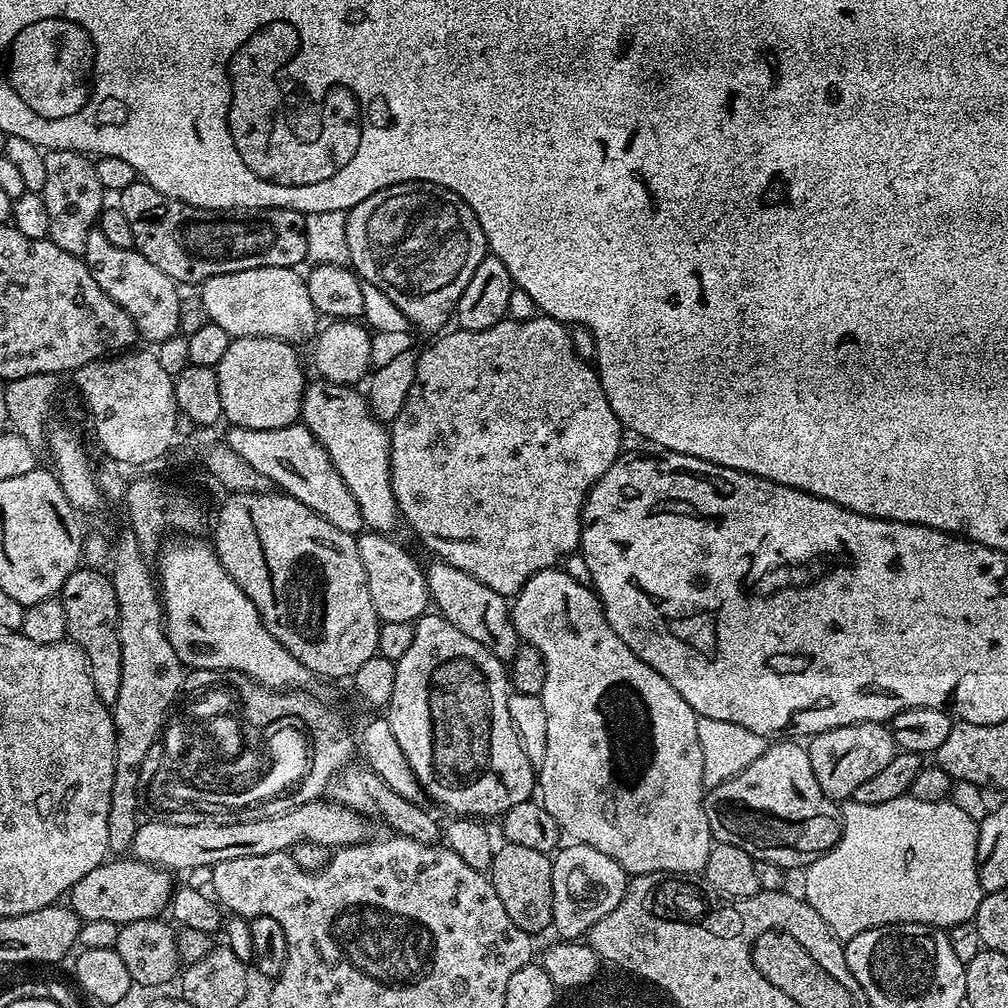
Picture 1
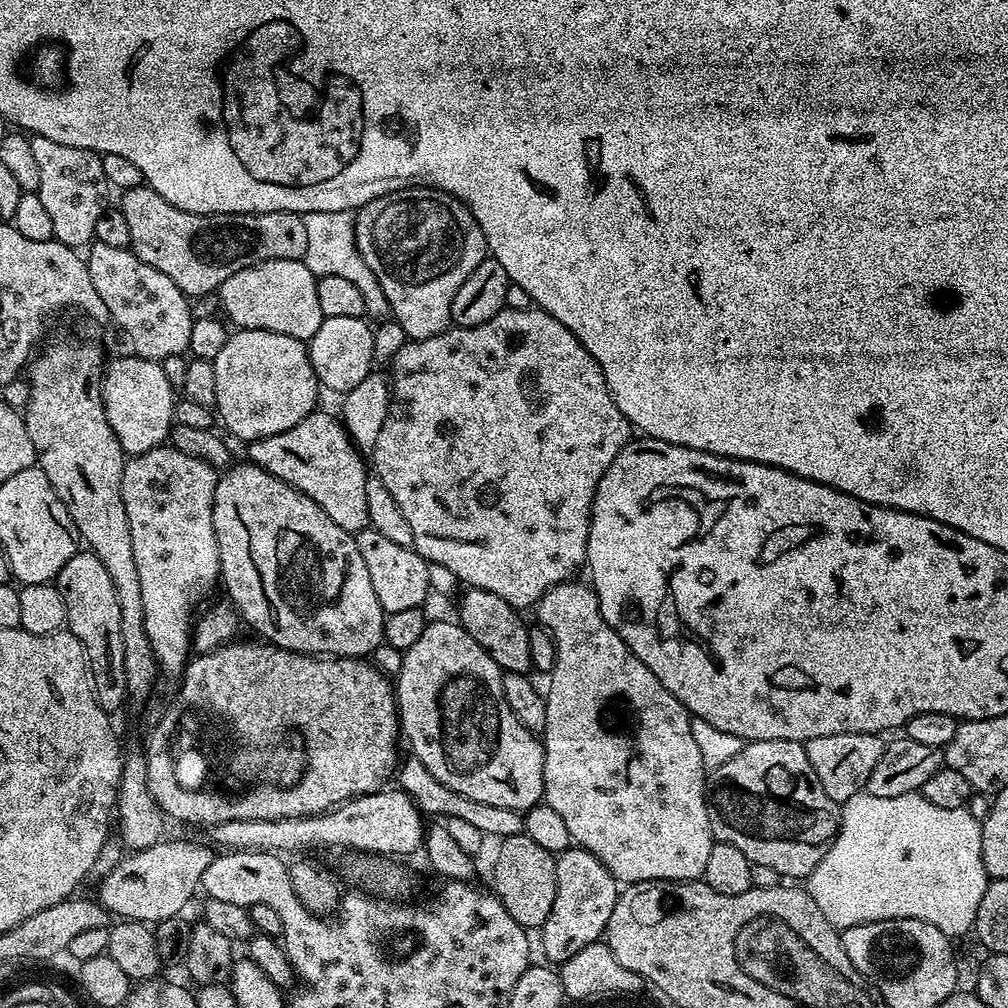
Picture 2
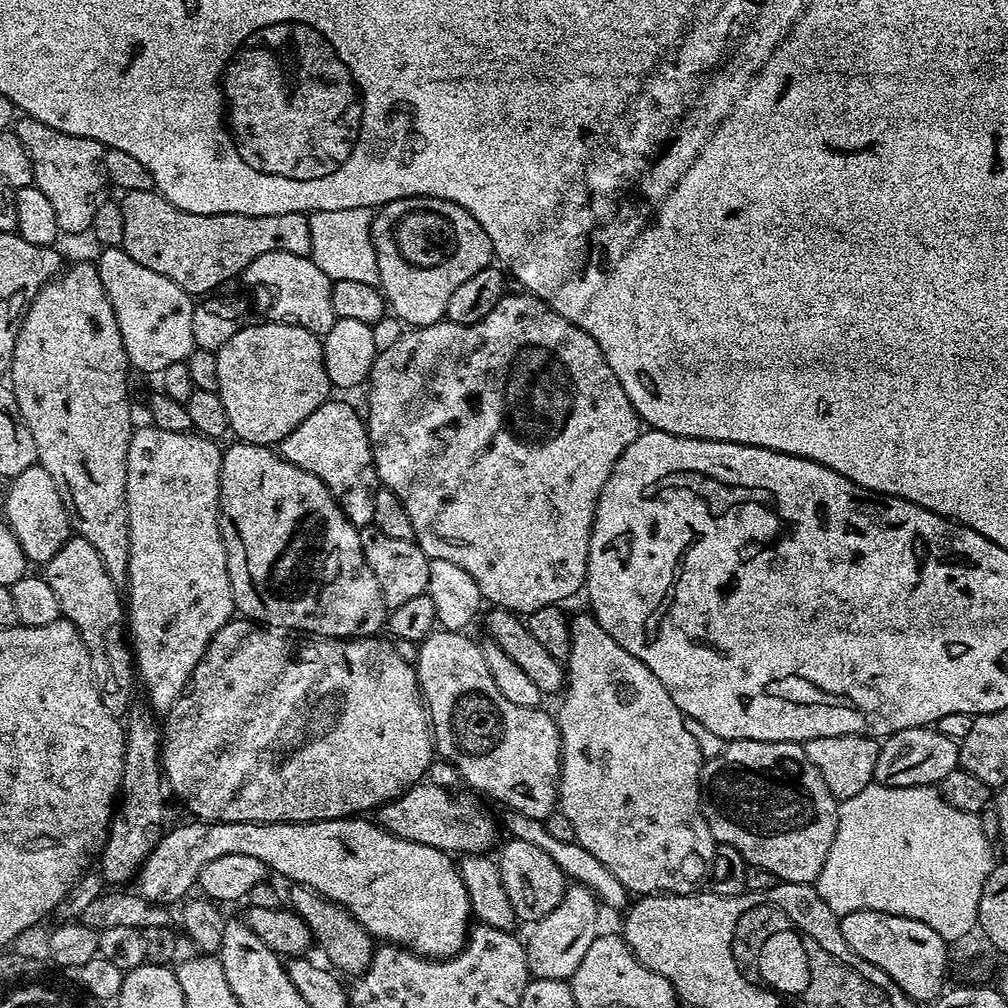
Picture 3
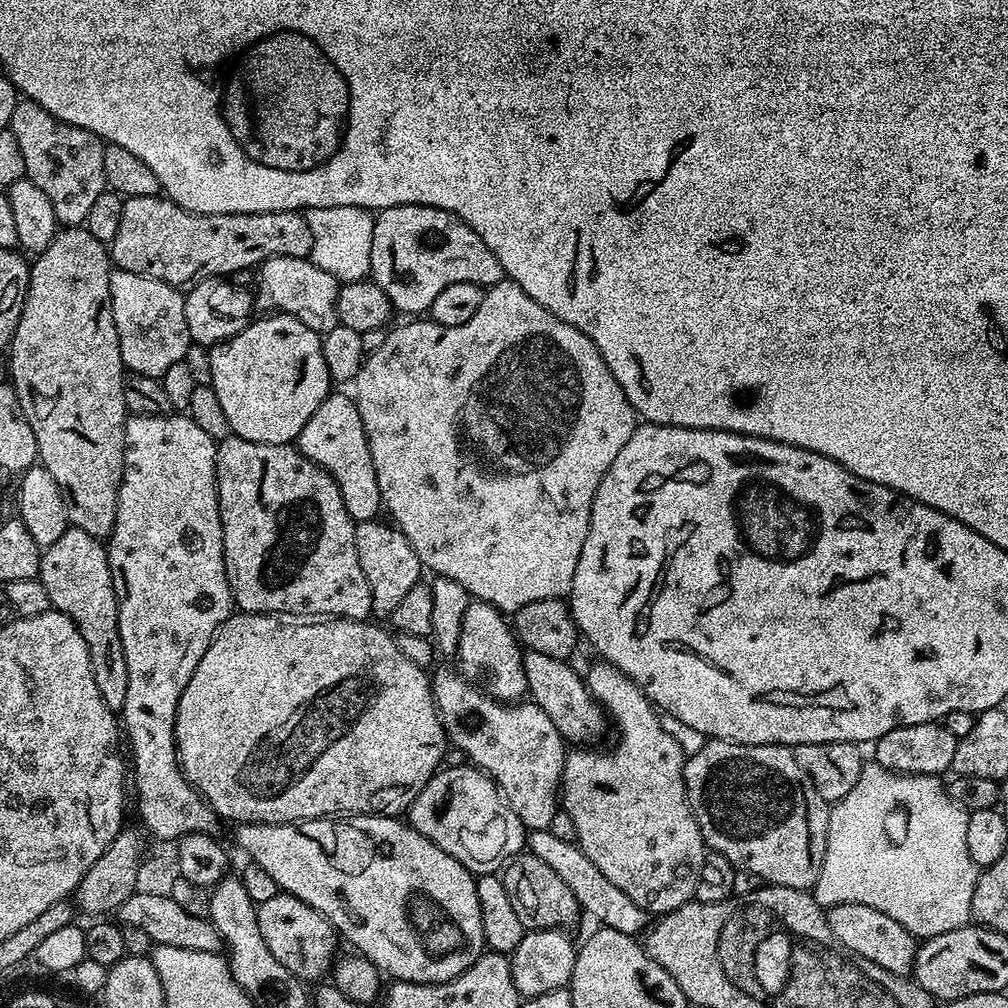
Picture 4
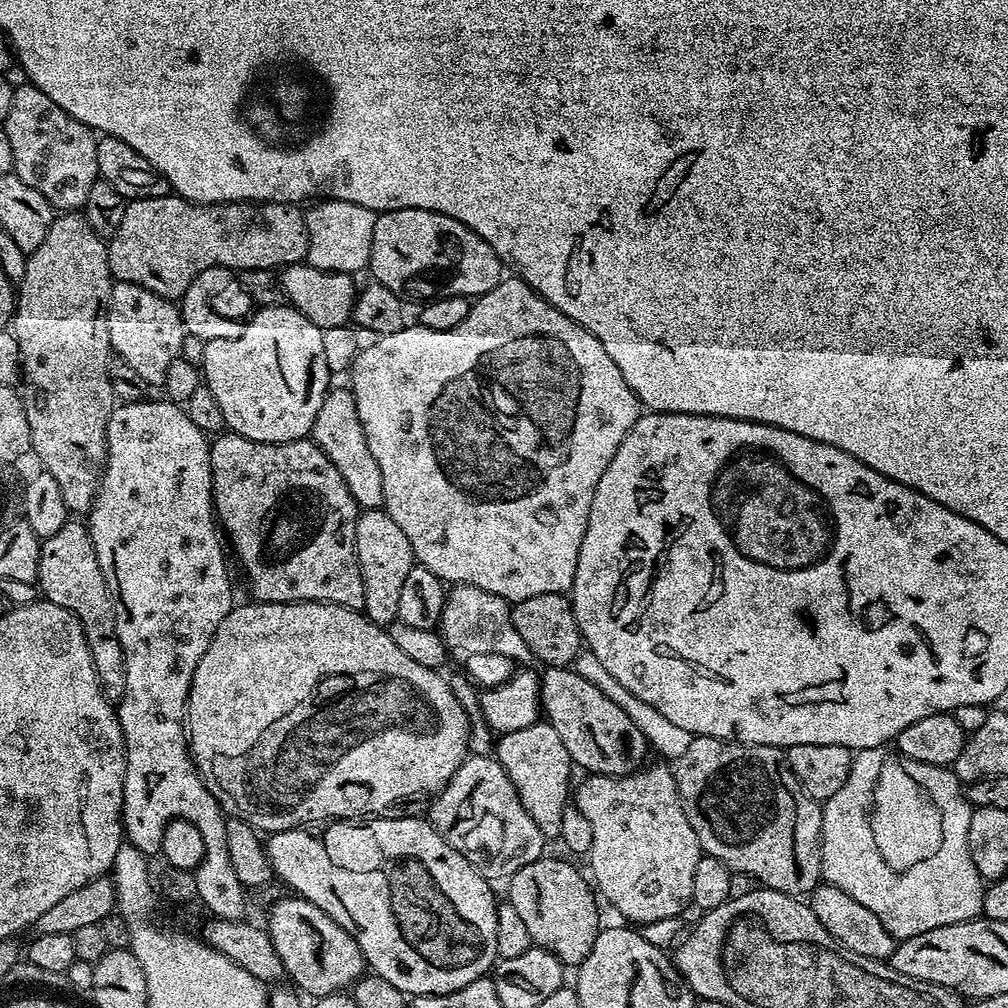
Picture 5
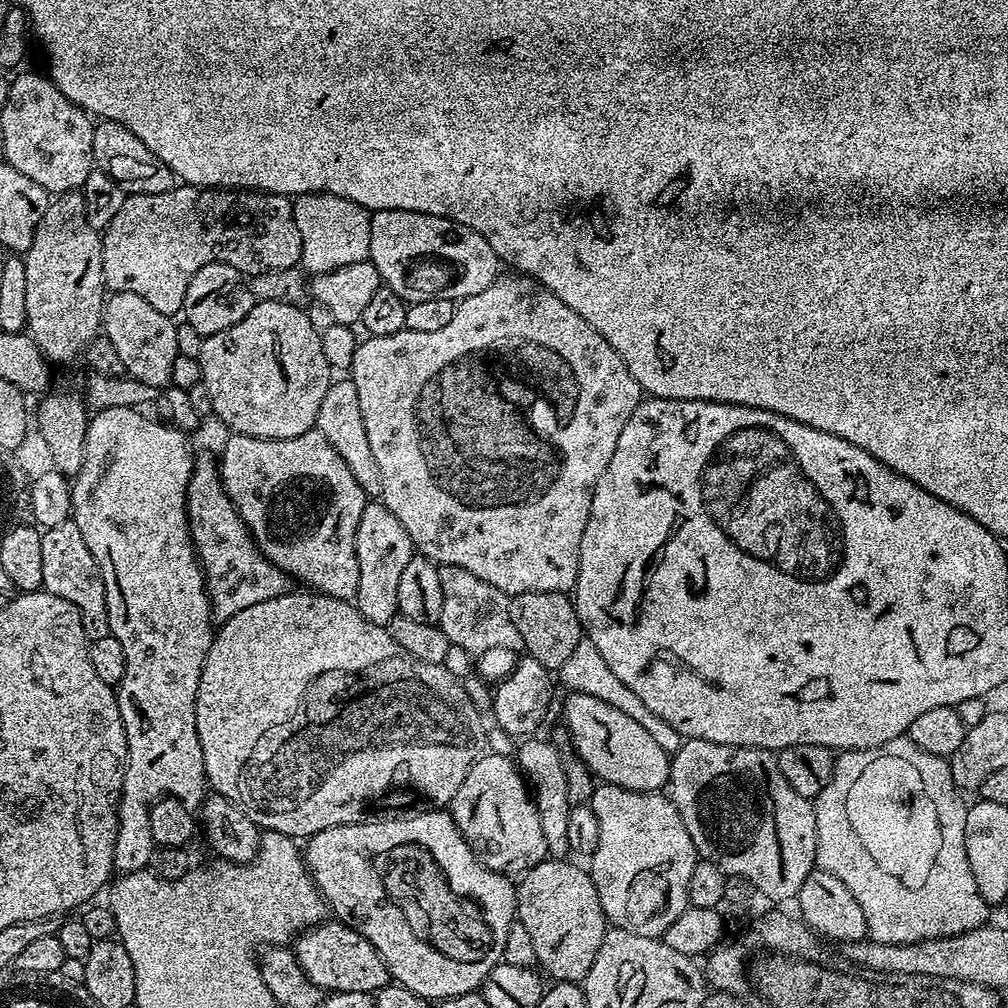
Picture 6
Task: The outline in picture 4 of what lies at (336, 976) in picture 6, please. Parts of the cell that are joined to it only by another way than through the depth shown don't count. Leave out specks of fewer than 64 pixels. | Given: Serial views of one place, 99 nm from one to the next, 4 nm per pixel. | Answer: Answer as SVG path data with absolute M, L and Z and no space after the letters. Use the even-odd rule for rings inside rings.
M280 893L257 905L257 916L262 938L265 939L266 946L270 947L274 958L300 980L319 981L327 971L331 971L338 954L338 933L320 912L294 895Z

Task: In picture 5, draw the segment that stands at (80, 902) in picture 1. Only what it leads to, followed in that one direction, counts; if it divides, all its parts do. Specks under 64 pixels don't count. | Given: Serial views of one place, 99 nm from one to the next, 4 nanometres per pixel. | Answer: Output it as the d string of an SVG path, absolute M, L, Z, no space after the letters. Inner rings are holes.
M400 816L397 820L384 819L388 818L372 818L367 822L337 820L325 823L319 830L301 826L271 833L266 840L266 851L268 863L272 865L275 879L289 884L293 888L291 891L297 897L306 899L314 906L318 906L318 909L324 911L338 926L342 926L342 929L352 935L354 942L361 948L367 967L375 975L386 978L386 982L390 982L390 986L394 986L399 992L404 993L405 997L450 994L454 990L462 990L462 986L470 986L470 982L474 982L479 976L488 976L490 969L498 960L496 954L496 943L498 942L496 905L498 897L492 893L493 885L485 880L483 874L465 856L458 854L458 850L454 850L454 846L445 842L433 830L427 819L415 820L412 816Z

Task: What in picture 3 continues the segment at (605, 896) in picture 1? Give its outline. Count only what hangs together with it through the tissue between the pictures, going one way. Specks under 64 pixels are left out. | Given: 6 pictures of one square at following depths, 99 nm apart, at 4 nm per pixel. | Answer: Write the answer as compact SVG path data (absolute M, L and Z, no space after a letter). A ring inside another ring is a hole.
M573 883L565 887L562 902L550 914L531 925L532 933L529 934L524 949L528 963L529 977L541 980L554 978L555 980L568 980L578 970L578 962L586 958L586 950L590 950L590 942L598 934L596 919L599 918L601 909L598 907L596 895L585 884Z

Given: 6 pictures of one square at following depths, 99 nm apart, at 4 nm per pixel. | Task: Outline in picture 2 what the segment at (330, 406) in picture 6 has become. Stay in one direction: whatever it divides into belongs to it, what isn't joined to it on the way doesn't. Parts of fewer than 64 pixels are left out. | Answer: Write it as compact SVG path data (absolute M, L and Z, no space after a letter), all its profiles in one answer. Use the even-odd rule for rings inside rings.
M312 411L309 416L302 418L302 422L298 422L298 426L290 426L290 430L282 430L282 434L274 434L265 440L251 441L247 445L247 459L257 464L262 470L274 474L274 478L282 478L282 482L294 486L302 494L318 502L318 506L322 506L322 510L330 514L330 519L337 526L342 526L342 530L355 534L369 527L371 521L368 520L372 516L372 508L368 505L370 472L366 467L365 457L354 445L343 423L335 415L332 417L330 413L320 411Z

